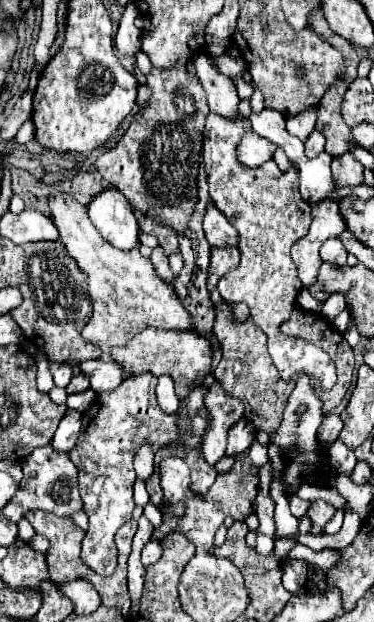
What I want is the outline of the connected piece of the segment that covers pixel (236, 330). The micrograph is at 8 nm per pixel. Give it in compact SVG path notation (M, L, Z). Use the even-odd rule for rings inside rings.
M229 302L215 304L215 314L217 318L213 324L213 332L221 342L223 358L213 376L225 386L225 390L229 390L229 394L245 404L245 418L251 420L257 430L273 434L281 424L287 396L295 388L296 381L286 382L277 374L277 368L273 366L265 350L265 334L257 326L253 326L251 318L247 318L245 322L237 322L233 318L233 306ZM277 382L281 384L281 388L277 388Z

